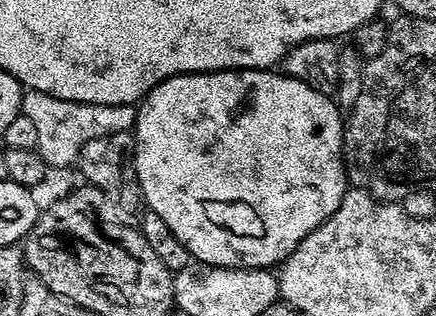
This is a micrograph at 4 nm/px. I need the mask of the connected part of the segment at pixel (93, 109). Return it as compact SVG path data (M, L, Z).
M28 88L22 97L21 113L30 118L33 126L36 127L36 151L48 168L55 169L55 167L74 166L78 162L81 148L89 141L115 132L131 131L138 110L134 104L111 106L65 101L63 98Z

